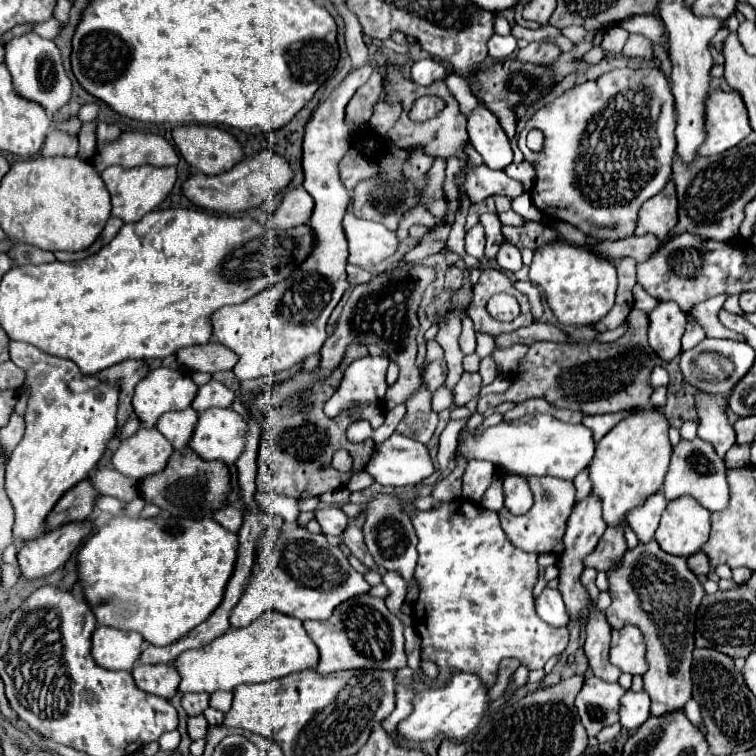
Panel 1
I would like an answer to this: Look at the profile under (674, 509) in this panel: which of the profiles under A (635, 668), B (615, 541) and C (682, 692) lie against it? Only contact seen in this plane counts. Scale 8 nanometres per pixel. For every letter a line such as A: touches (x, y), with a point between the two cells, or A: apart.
A: apart
B: apart
C: touches (667, 552)

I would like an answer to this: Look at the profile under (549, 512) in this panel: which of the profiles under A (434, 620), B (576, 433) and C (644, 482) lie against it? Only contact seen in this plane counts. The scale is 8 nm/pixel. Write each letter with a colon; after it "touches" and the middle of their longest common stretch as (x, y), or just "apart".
A: touches (509, 540)
B: touches (550, 476)
C: apart

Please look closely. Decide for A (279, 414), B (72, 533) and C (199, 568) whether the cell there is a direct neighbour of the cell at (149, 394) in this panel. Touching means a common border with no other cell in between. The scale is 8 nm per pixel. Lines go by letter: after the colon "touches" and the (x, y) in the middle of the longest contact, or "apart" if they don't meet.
A: apart
B: apart
C: apart

